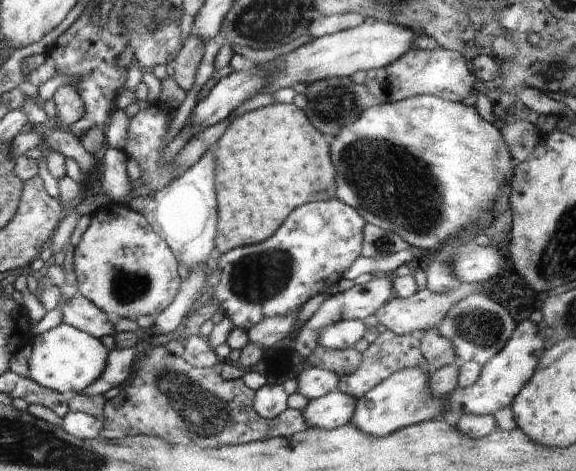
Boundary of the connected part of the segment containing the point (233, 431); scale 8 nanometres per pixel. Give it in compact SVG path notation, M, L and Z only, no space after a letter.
M145 343L142 350L141 366L135 371L134 379L122 387L115 397L107 400L104 406L104 423L99 437L103 440L120 440L124 436L147 435L162 438L172 445L234 445L282 436L291 438L296 432L309 428L301 410L286 408L272 419L260 417L254 408L255 391L250 389L242 378L224 380L219 366L199 368L190 365L182 356L177 356L165 346L152 346Z

